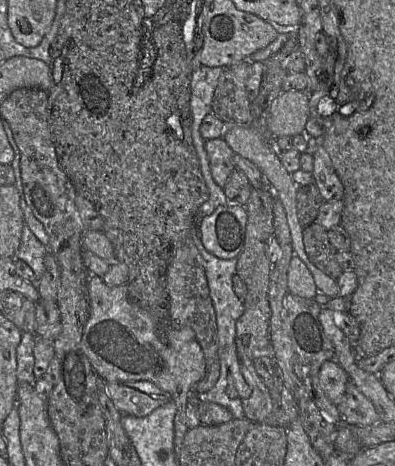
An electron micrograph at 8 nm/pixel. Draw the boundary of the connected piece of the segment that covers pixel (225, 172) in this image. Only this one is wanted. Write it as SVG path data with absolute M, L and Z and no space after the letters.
M223 138L205 142L213 179L221 188L227 183L235 167L235 152Z

